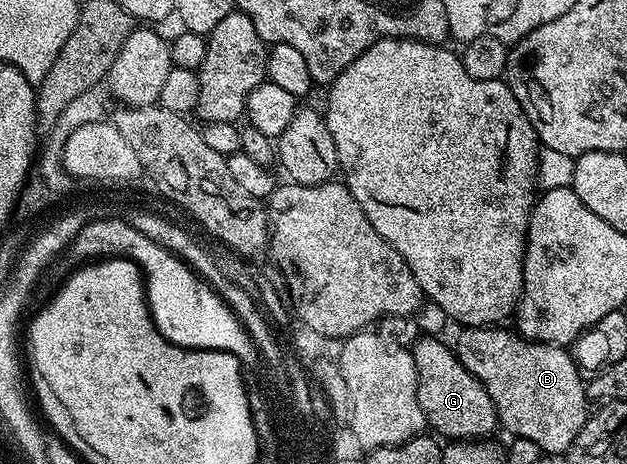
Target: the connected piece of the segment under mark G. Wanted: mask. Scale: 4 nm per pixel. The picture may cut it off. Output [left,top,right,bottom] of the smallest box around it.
[411,335,499,442]

